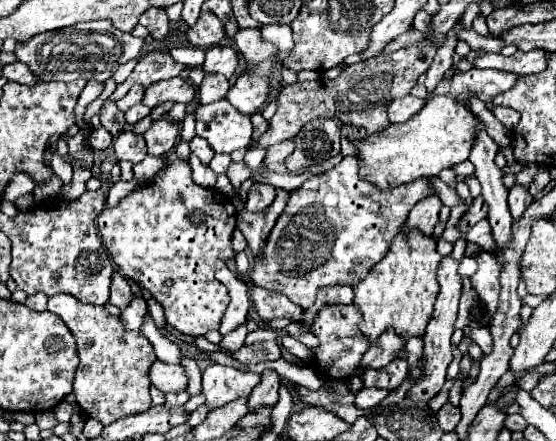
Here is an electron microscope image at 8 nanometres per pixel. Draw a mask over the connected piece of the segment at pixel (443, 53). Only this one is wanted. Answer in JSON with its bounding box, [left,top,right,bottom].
[425,25,461,97]

